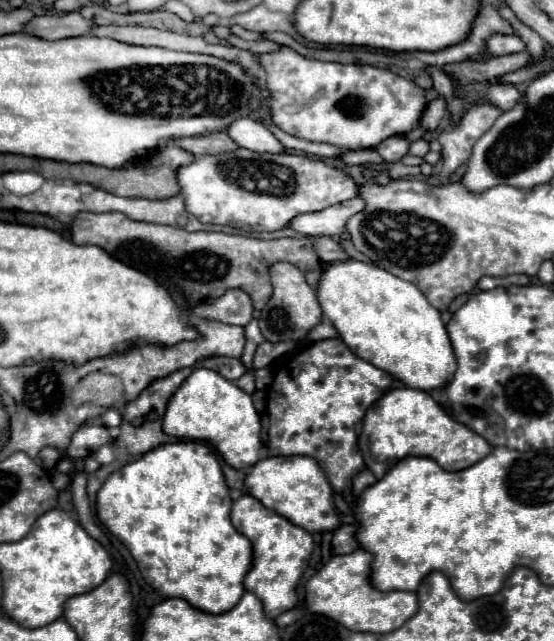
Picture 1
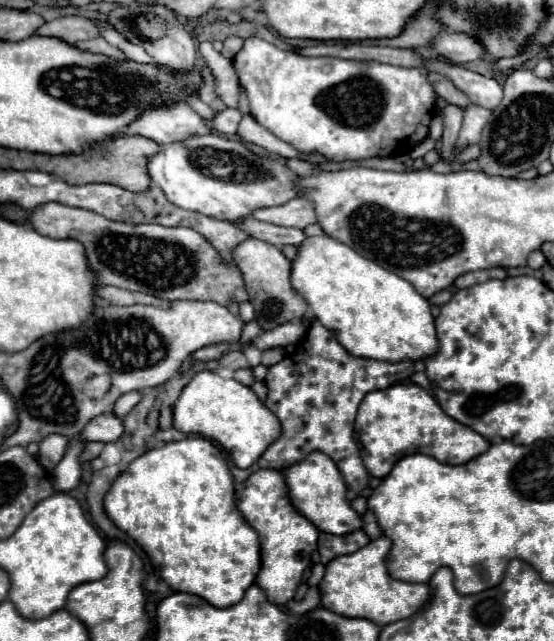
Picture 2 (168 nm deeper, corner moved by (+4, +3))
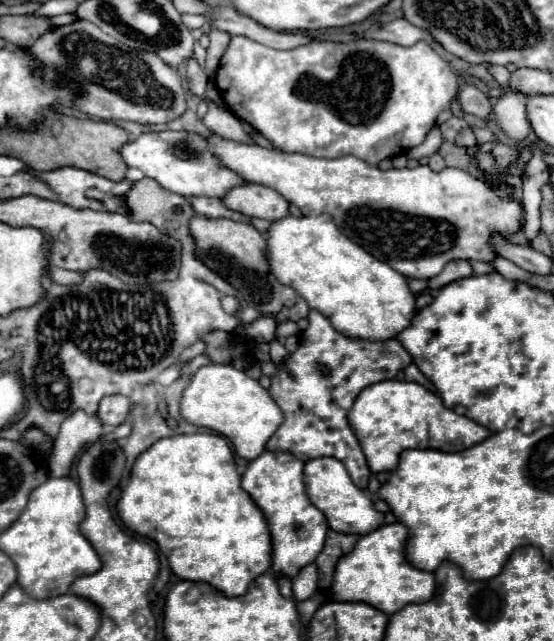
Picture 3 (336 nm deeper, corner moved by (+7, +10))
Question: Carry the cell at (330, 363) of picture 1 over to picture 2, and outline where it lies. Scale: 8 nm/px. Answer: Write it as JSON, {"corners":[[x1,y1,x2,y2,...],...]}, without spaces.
{"corners":[[315,320,299,350,287,354,279,364,271,366,267,372,265,384,269,388,269,394,265,406,281,422,281,434,261,454,257,464,261,468,281,470,293,462,303,460,309,452,321,450,331,456,331,460,335,460,335,464,339,466,347,484,347,498,357,498,369,480,369,474,359,454,359,446,353,438,353,422,359,402,371,390,389,388,391,384,409,380,411,374,413,362,391,364,349,354,337,342,337,338,325,326,321,326,321,322]]}

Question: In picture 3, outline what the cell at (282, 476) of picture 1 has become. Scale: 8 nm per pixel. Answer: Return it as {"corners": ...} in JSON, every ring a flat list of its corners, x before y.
{"corners":[[318,457,308,461,304,465,304,481,306,481,306,493,310,501,326,515,332,531,366,535,372,529,378,529,380,525,384,525,384,513,374,509,374,503,366,495,366,491,358,489,352,483,344,465,340,465,340,461,336,461,334,457]]}

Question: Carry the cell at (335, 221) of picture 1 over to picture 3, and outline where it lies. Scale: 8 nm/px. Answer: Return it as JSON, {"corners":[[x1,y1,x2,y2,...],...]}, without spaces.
{"corners":[[244,181,244,185,232,187,220,201,230,211,238,211,246,217,260,217,266,221,274,221,288,215,288,201,280,197,280,193,248,181]]}

